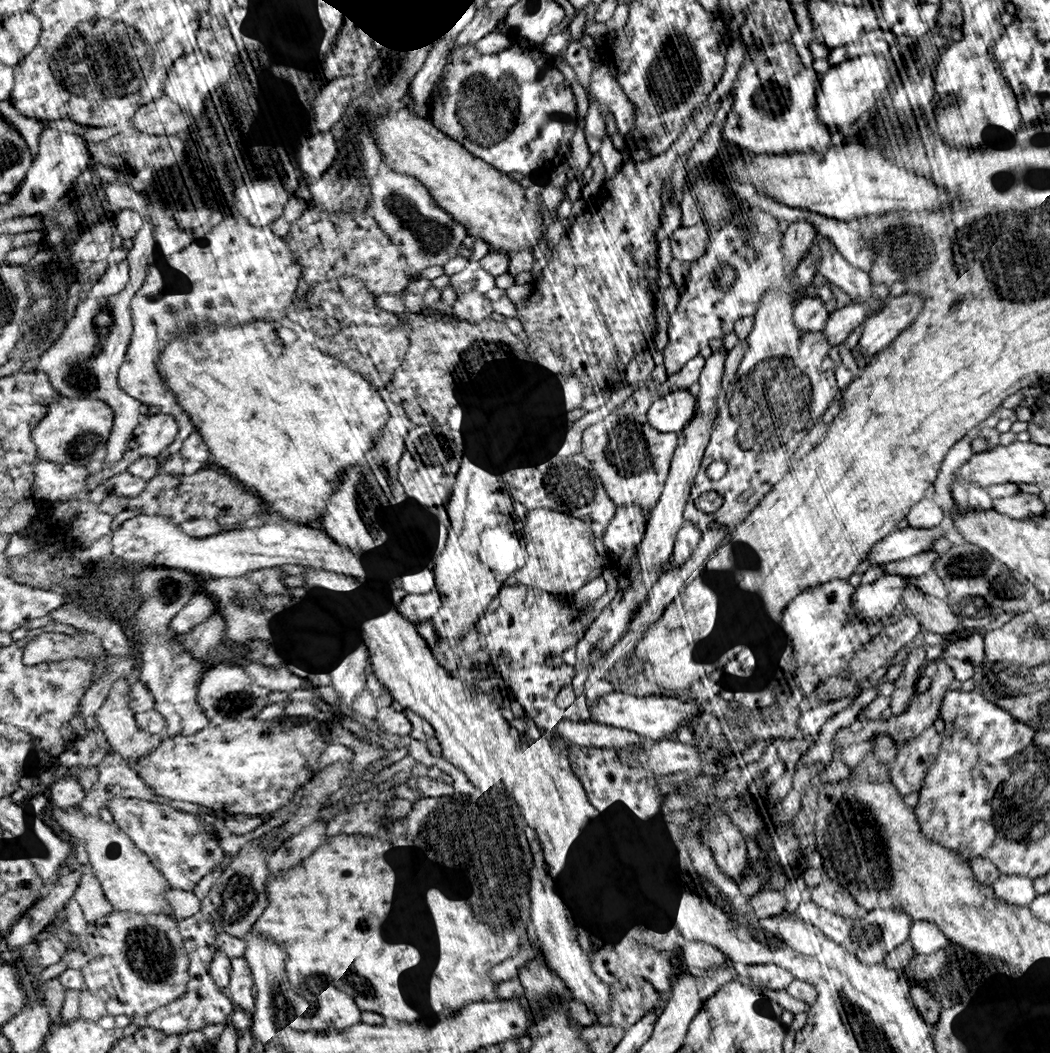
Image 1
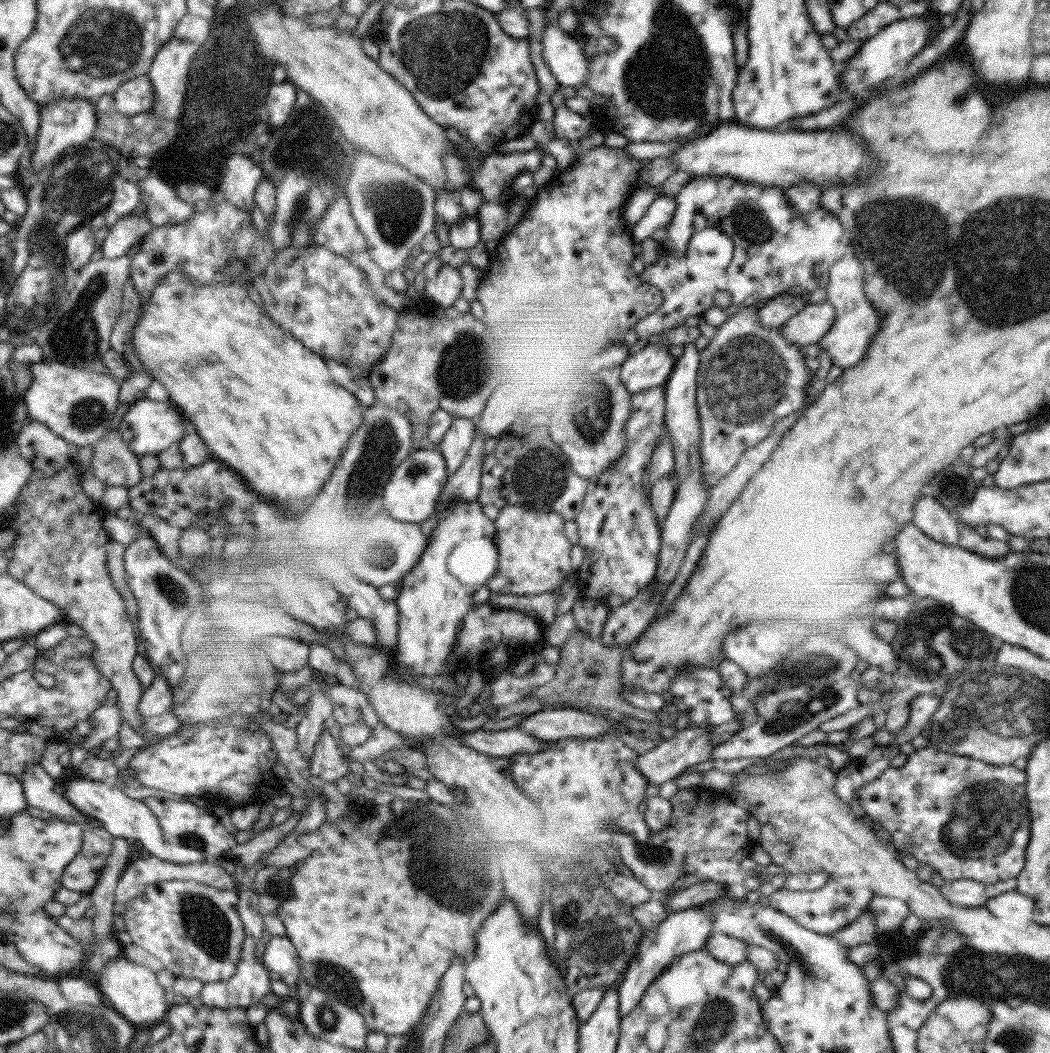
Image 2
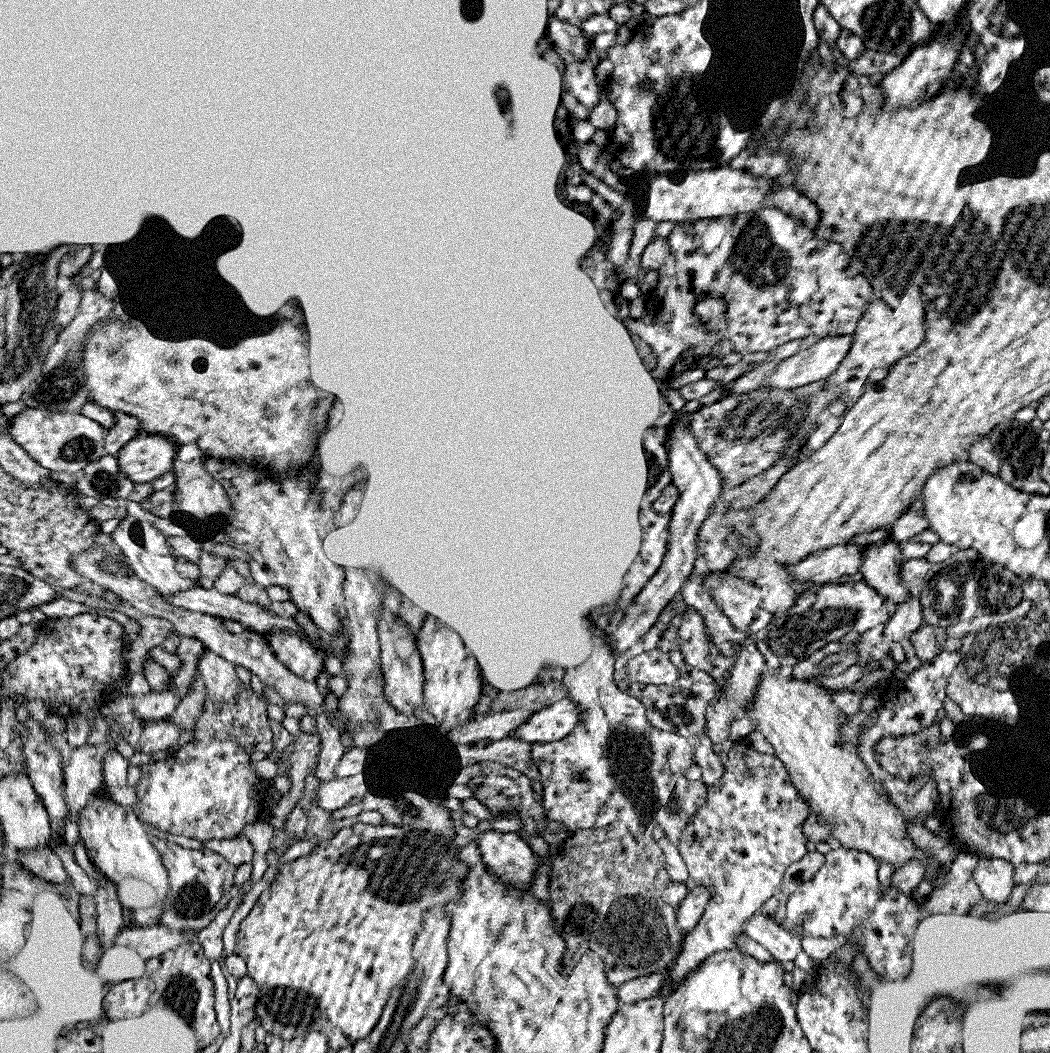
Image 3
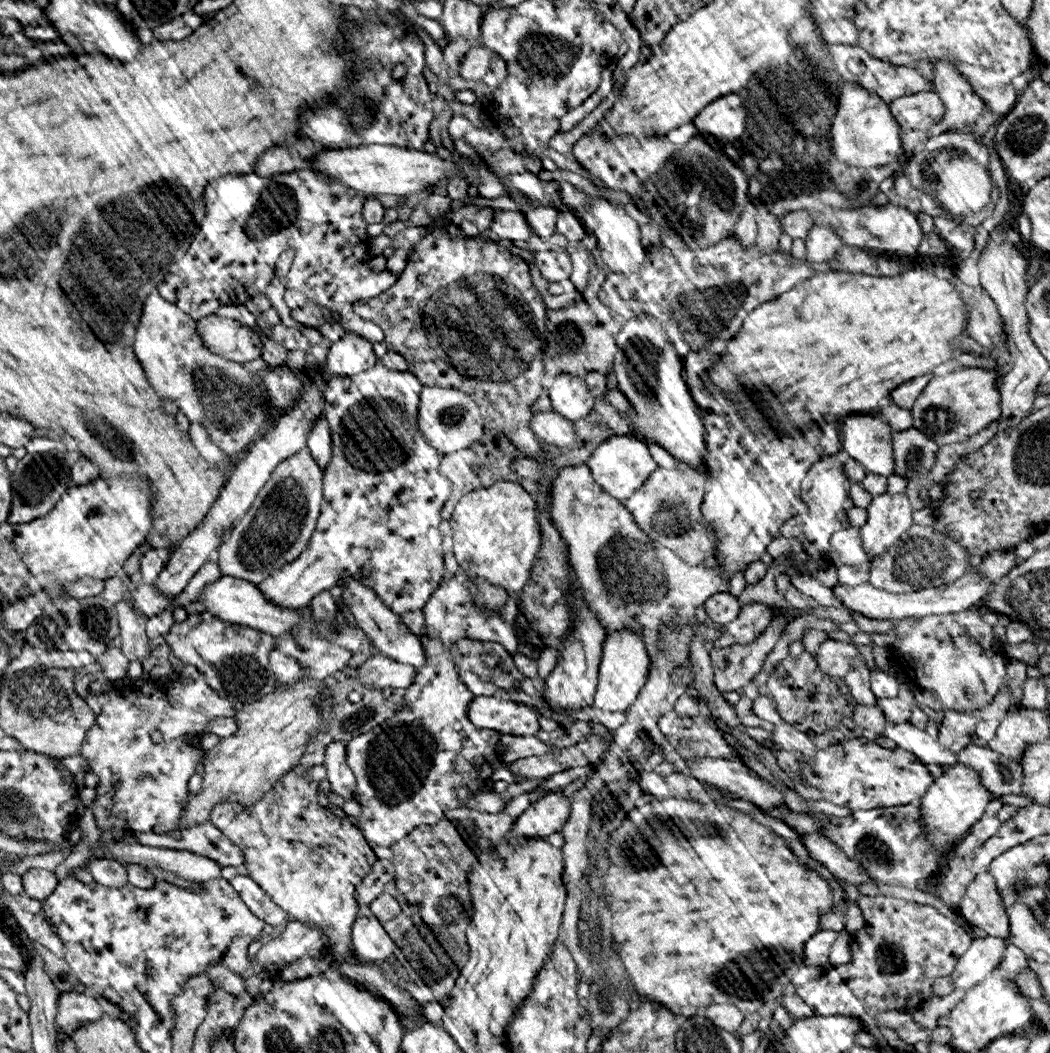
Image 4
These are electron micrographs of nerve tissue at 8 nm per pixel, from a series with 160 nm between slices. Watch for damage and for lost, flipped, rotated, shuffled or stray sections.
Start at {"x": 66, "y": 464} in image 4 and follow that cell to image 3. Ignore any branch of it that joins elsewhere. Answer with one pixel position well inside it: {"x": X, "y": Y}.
{"x": 1022, "y": 453}

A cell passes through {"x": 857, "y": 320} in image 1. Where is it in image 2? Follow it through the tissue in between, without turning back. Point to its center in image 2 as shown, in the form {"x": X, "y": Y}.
{"x": 814, "y": 323}

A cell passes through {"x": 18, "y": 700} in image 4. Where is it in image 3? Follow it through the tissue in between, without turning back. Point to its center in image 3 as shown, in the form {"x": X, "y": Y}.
{"x": 1003, "y": 671}

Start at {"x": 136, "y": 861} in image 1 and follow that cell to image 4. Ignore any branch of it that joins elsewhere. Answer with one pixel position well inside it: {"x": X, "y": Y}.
{"x": 950, "y": 805}

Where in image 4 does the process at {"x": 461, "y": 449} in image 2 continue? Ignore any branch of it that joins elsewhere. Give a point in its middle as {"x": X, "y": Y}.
{"x": 570, "y": 398}

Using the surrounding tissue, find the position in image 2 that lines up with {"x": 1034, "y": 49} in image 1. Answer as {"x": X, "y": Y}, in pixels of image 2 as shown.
{"x": 1044, "y": 30}

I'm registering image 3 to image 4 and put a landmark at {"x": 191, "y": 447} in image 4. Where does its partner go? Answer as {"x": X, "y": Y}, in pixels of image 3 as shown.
{"x": 861, "y": 429}

